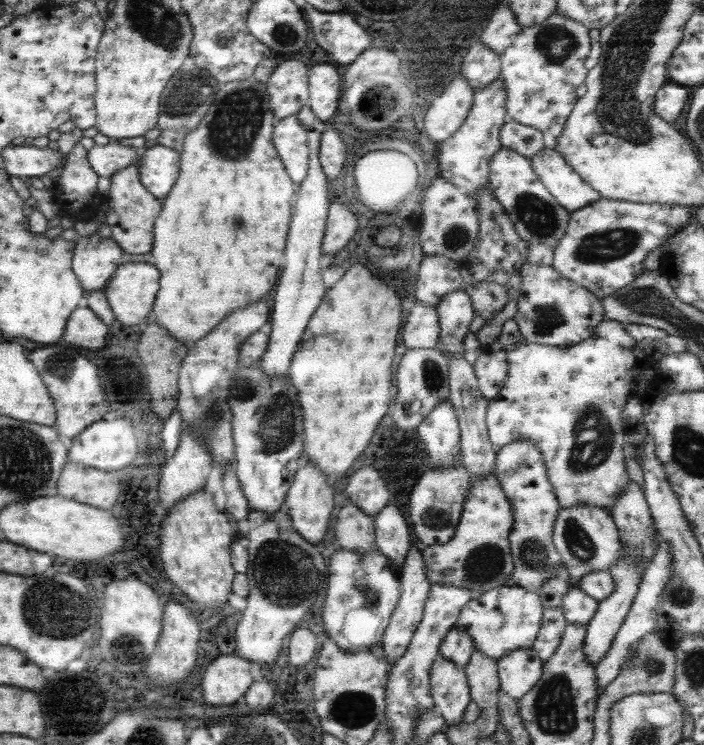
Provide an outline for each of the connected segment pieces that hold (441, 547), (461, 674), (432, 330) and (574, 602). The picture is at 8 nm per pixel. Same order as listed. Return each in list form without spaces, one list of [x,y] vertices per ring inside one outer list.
[[[495,472],[488,474],[486,478],[472,476],[470,493],[464,500],[461,517],[452,539],[444,544],[423,546],[428,580],[431,584],[440,586],[466,588],[473,597],[480,597],[482,592],[506,585],[506,582],[512,580],[514,572],[509,541],[512,525],[512,506],[504,495]]]
[[[438,655],[430,668],[430,691],[436,710],[450,727],[464,726],[463,715],[471,702],[464,667]]]
[[[417,301],[402,328],[402,342],[408,349],[437,348],[439,334],[437,307]]]
[[[568,588],[562,597],[566,622],[586,626],[596,614],[598,603],[596,599],[588,596],[581,588]]]

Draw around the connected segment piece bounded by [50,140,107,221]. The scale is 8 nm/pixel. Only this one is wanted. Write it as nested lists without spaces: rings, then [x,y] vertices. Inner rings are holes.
[[[79,140],[68,153],[61,175],[50,185],[60,205],[60,216],[83,221],[95,219],[107,201],[106,196],[98,191],[98,177]]]

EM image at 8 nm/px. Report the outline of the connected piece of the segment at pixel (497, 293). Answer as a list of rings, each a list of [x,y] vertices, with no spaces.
[[[476,283],[463,288],[484,320],[492,318],[508,302],[507,289],[496,284]]]

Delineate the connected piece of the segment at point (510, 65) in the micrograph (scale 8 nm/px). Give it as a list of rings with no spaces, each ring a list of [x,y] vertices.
[[[558,11],[541,24],[524,27],[500,55],[500,77],[506,85],[508,118],[536,127],[550,143],[560,137],[564,123],[579,99],[576,88],[582,86],[587,77],[589,70],[585,62],[590,51],[588,28]]]

